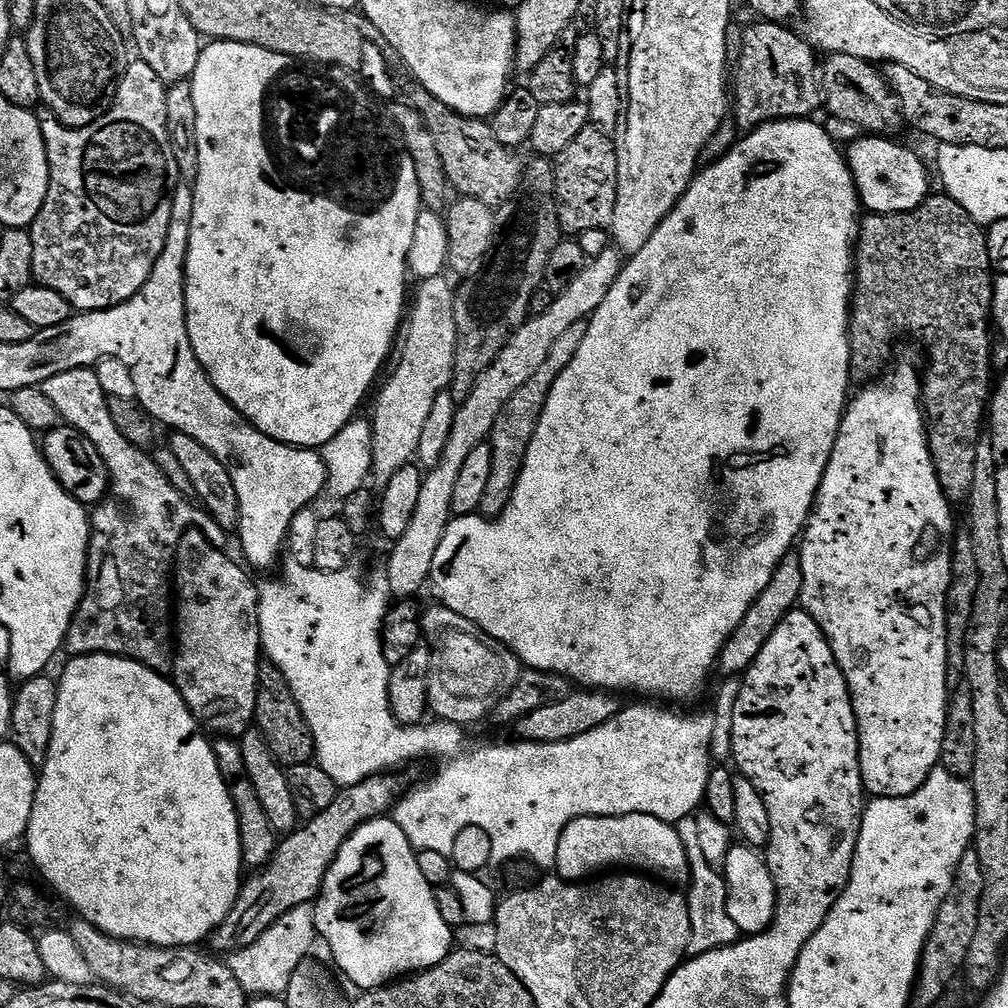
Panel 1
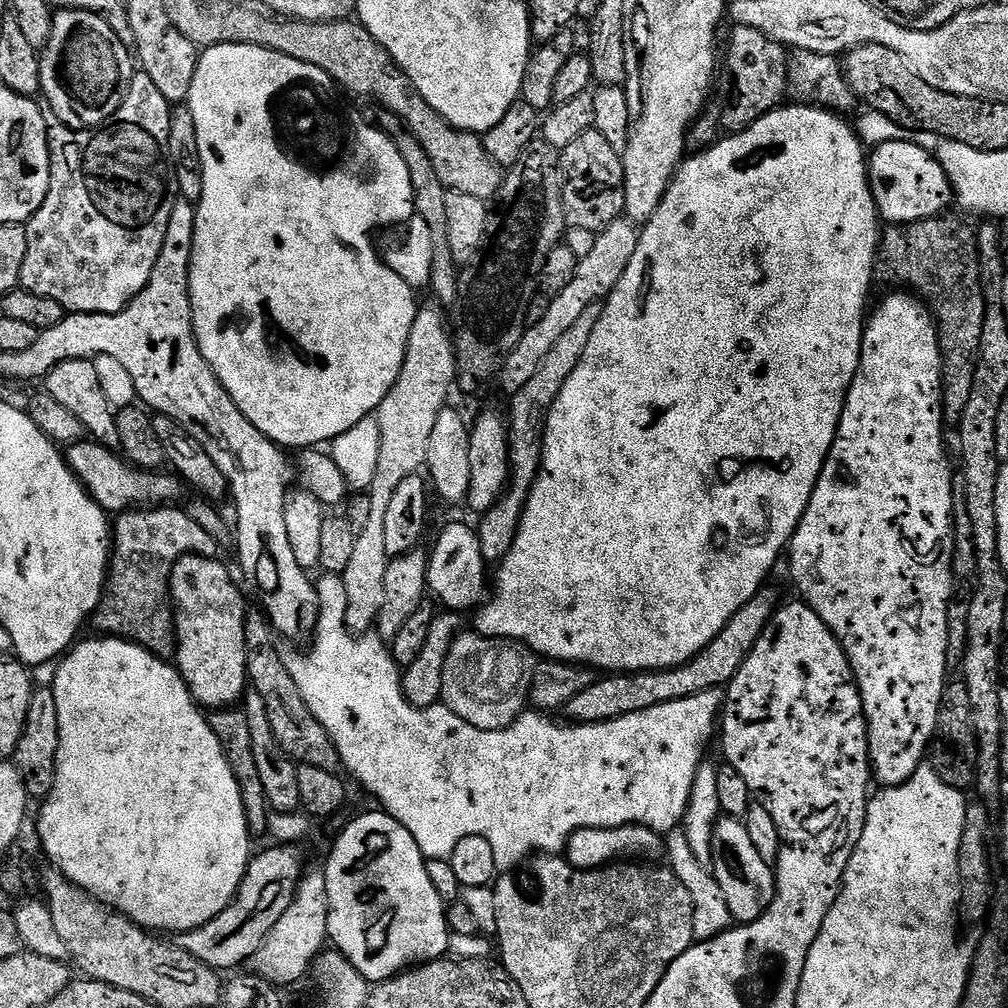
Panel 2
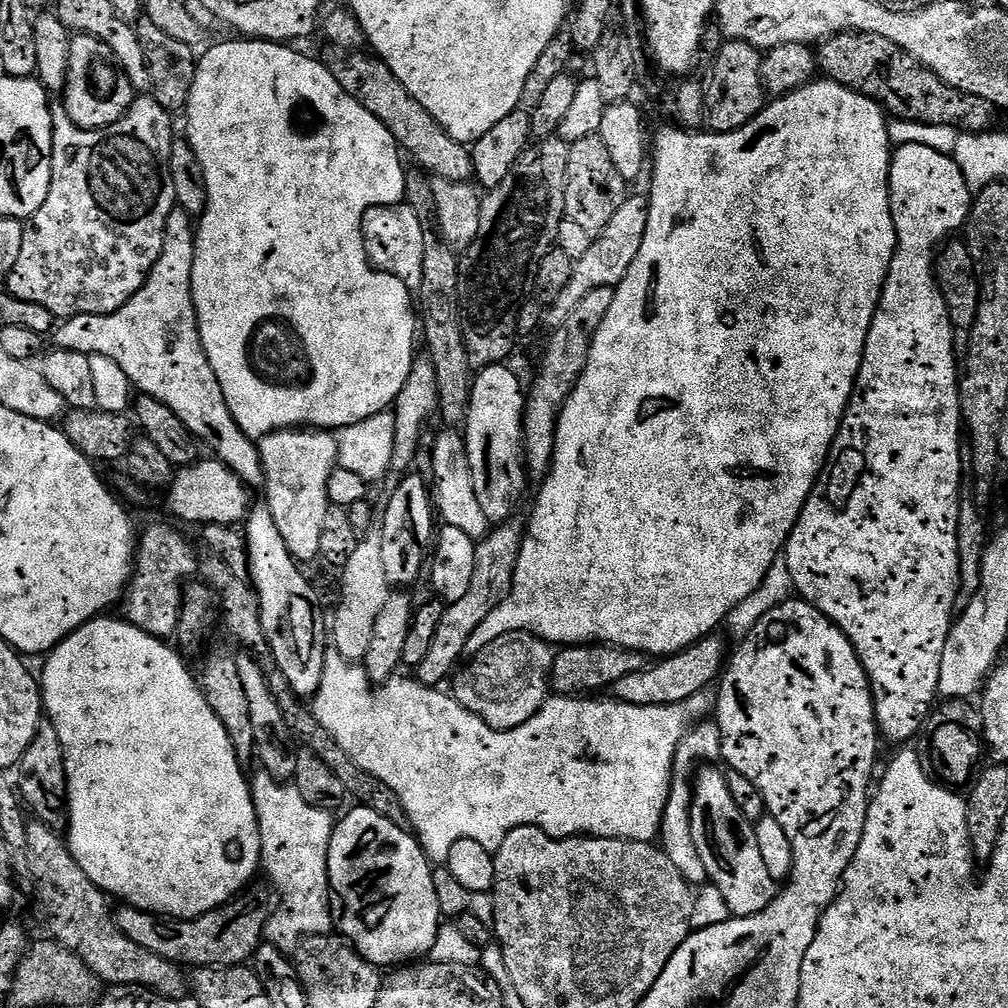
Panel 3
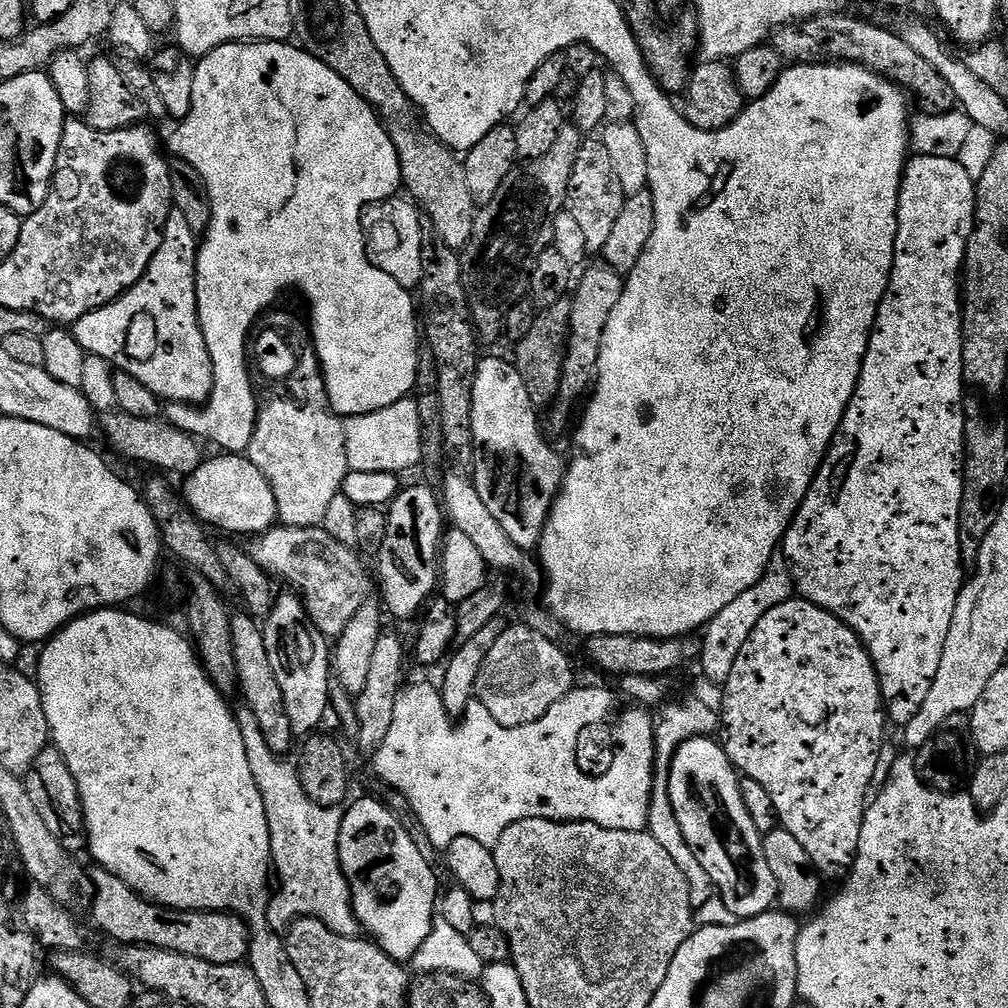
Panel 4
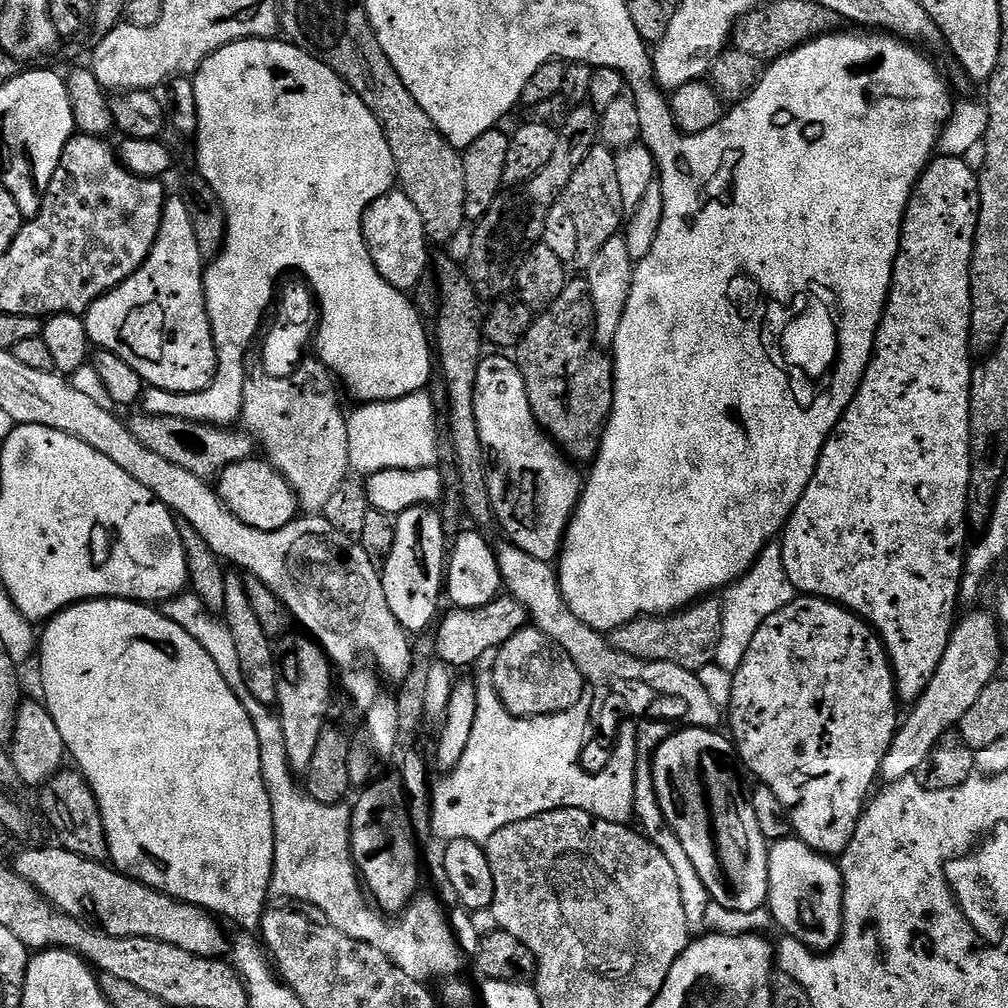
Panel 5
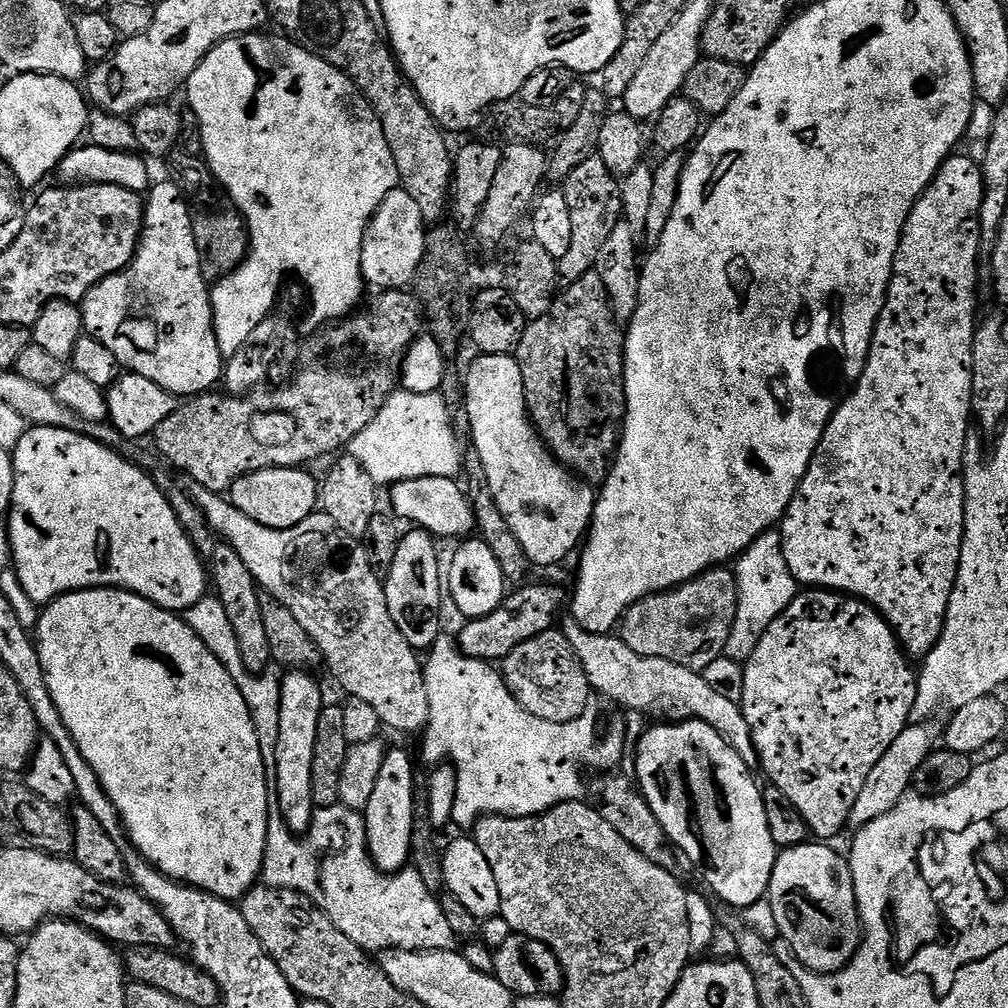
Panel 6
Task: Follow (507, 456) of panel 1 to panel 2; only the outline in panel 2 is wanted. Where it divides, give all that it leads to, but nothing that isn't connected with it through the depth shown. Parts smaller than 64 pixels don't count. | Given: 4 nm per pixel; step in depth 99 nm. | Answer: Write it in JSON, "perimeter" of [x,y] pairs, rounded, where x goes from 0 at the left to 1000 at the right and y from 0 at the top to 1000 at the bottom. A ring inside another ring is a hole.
{"perimeter":[[[576,319],[569,322],[554,339],[550,339],[550,345],[546,347],[530,367],[530,375],[522,379],[507,394],[508,406],[502,412],[502,424],[504,427],[504,478],[500,489],[495,492],[487,506],[475,513],[474,535],[476,548],[481,557],[495,558],[508,544],[512,528],[516,525],[516,515],[520,509],[520,503],[524,497],[526,486],[530,482],[533,470],[536,469],[536,455],[540,449],[540,418],[544,415],[544,408],[554,395],[562,375],[565,375],[567,368],[573,363],[573,359],[579,350],[579,344],[583,338],[583,332],[587,330],[587,321]]]}

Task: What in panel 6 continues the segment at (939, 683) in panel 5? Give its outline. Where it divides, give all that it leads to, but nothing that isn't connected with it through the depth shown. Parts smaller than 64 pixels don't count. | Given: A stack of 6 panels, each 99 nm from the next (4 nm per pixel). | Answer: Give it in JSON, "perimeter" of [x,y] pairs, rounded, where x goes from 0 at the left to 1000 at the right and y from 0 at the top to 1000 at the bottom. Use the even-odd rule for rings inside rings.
{"perimeter":[[[906,718],[897,722],[895,728],[887,732],[883,744],[879,744],[879,748],[871,752],[867,764],[863,764],[859,772],[859,780],[855,780],[855,785],[851,788],[851,796],[847,796],[847,804],[841,813],[846,822],[867,815],[867,812],[875,812],[875,808],[887,804],[887,800],[891,800],[894,792],[905,782],[905,773],[911,760],[915,760],[915,756],[919,756],[919,752],[927,745],[925,726],[921,722],[923,721],[917,718]]]}

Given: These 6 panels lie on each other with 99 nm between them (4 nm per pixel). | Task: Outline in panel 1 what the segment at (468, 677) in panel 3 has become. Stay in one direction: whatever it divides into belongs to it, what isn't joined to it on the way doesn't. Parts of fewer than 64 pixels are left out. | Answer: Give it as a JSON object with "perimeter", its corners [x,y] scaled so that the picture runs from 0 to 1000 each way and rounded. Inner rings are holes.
{"perimeter":[[[430,599],[430,603],[420,604],[417,613],[420,634],[429,648],[429,664],[425,670],[428,709],[441,718],[472,718],[487,711],[494,695],[514,677],[518,666],[516,654],[508,647],[497,645],[479,623],[470,621],[469,615],[450,609],[440,599]]]}

